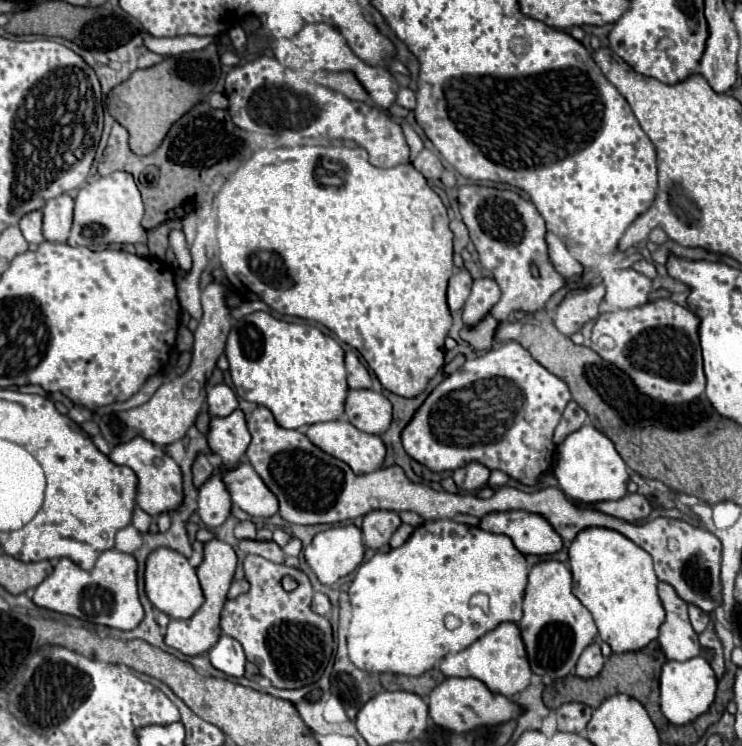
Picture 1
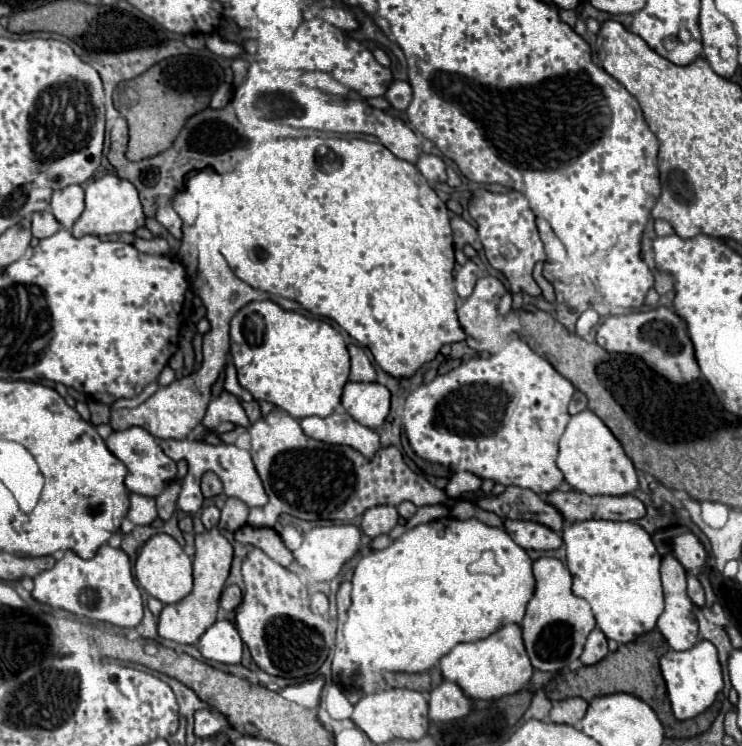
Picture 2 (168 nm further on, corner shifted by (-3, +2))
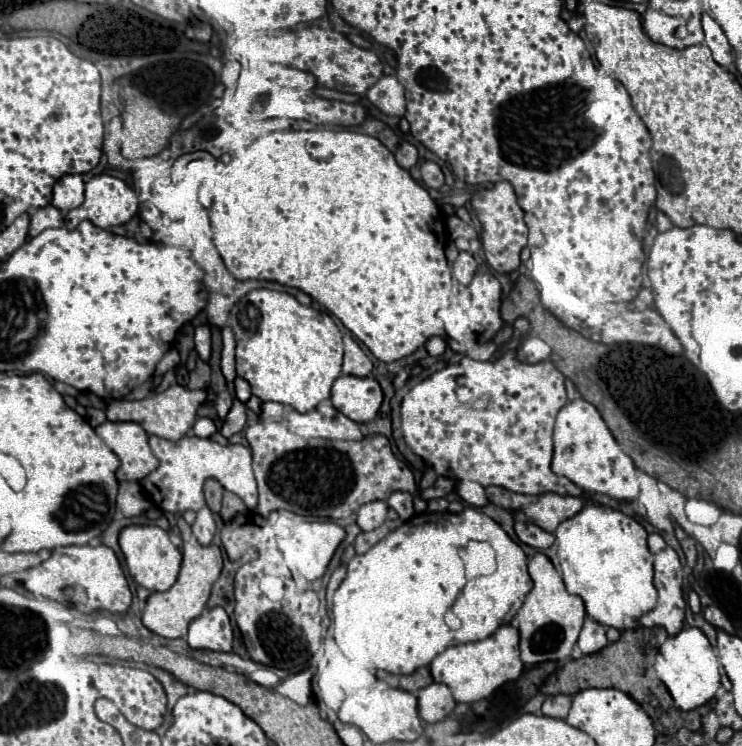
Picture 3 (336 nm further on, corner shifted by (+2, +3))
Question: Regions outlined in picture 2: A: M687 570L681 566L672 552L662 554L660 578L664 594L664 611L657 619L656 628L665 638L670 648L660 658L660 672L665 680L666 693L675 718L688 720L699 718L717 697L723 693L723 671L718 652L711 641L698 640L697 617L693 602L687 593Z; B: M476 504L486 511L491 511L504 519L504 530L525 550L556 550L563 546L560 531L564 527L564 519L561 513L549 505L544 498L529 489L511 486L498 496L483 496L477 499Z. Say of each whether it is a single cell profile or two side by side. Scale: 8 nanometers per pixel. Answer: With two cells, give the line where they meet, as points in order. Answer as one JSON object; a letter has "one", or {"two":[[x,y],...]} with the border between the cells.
{"A":{"two":[[697,639],[689,648],[670,650]]},"B":{"two":[[504,520],[510,518],[539,522],[559,533]]}}

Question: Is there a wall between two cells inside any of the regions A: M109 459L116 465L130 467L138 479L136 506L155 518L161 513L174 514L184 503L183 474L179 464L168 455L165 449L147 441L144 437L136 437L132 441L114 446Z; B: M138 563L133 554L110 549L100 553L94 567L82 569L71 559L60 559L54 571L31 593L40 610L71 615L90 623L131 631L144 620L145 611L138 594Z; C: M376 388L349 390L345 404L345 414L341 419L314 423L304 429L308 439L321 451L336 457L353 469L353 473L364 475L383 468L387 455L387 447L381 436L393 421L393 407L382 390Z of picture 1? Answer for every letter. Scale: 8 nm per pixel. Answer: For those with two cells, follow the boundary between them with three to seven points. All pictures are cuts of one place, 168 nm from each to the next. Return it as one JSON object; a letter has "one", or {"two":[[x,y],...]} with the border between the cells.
{"A":"one","B":"one","C":{"two":[[344,417],[358,429],[380,436]]}}

